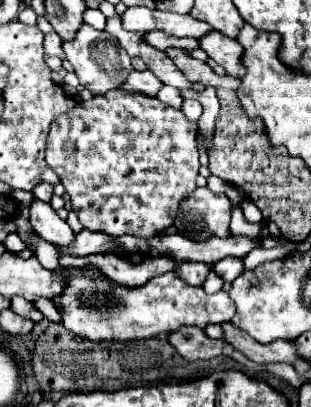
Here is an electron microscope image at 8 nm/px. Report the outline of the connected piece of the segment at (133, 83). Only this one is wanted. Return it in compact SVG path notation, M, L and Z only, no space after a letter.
M133 70L125 84L123 84L123 90L129 90L129 92L139 92L139 94L147 94L147 96L157 96L157 92L161 90L163 82L151 72L151 70Z

